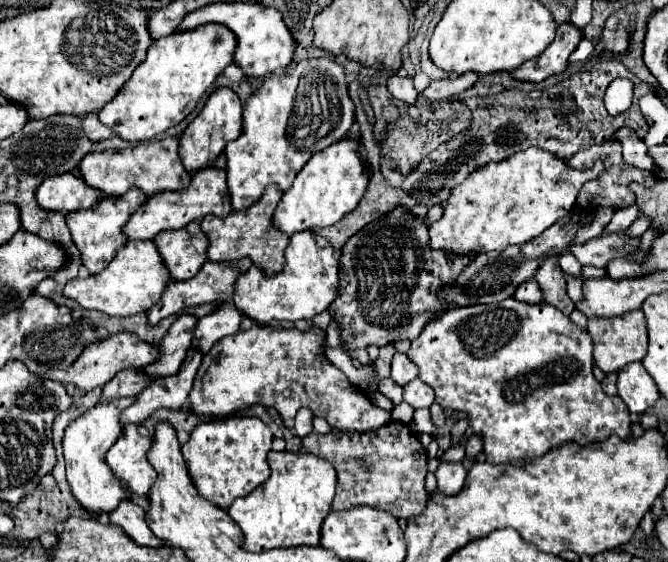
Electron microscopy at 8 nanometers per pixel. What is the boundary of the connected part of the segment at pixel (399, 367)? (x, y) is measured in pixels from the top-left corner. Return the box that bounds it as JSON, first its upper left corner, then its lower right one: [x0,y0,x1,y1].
[391,354,417,386]

